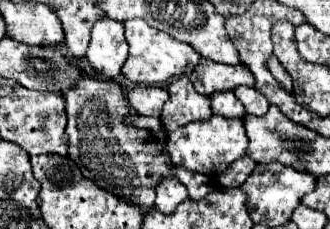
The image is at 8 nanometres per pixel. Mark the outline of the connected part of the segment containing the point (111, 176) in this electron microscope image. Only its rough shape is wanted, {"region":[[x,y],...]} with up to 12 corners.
{"region":[[117,82],[63,90],[69,158],[119,198],[151,208],[165,178],[193,200],[217,188],[125,126]]}

